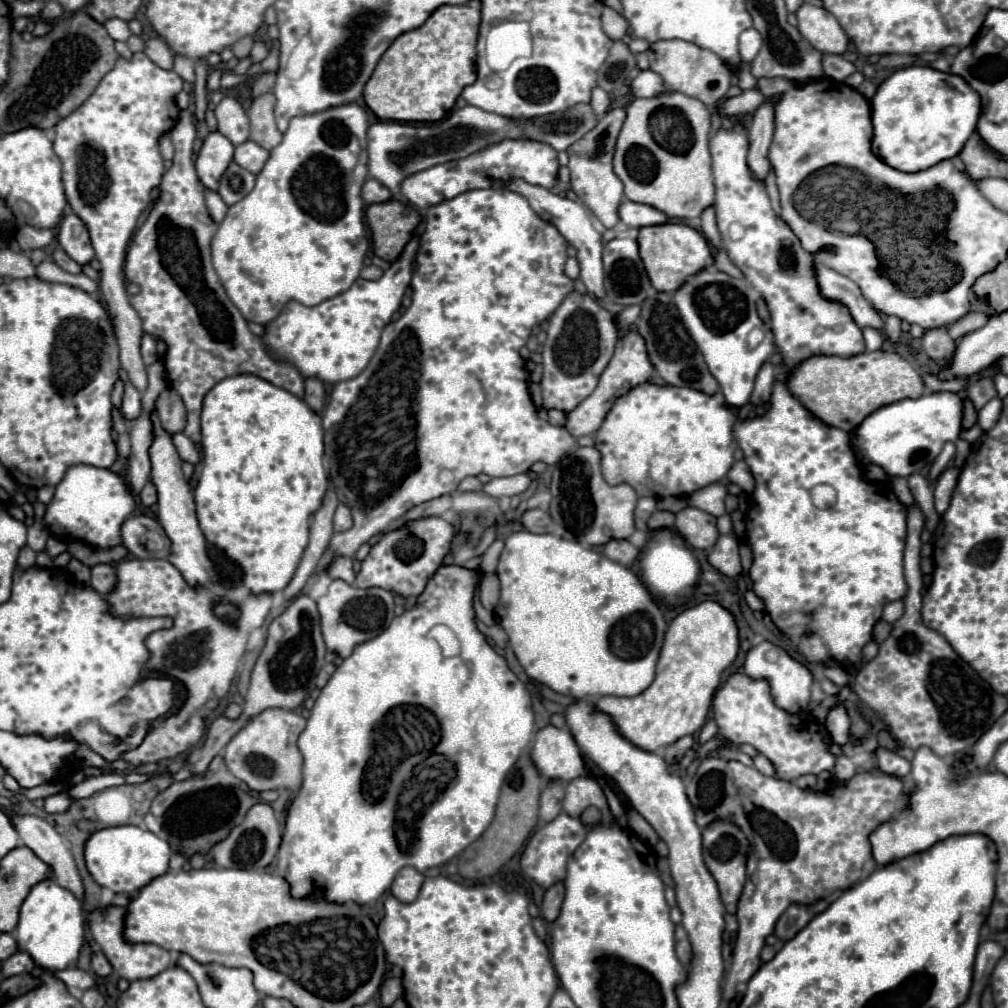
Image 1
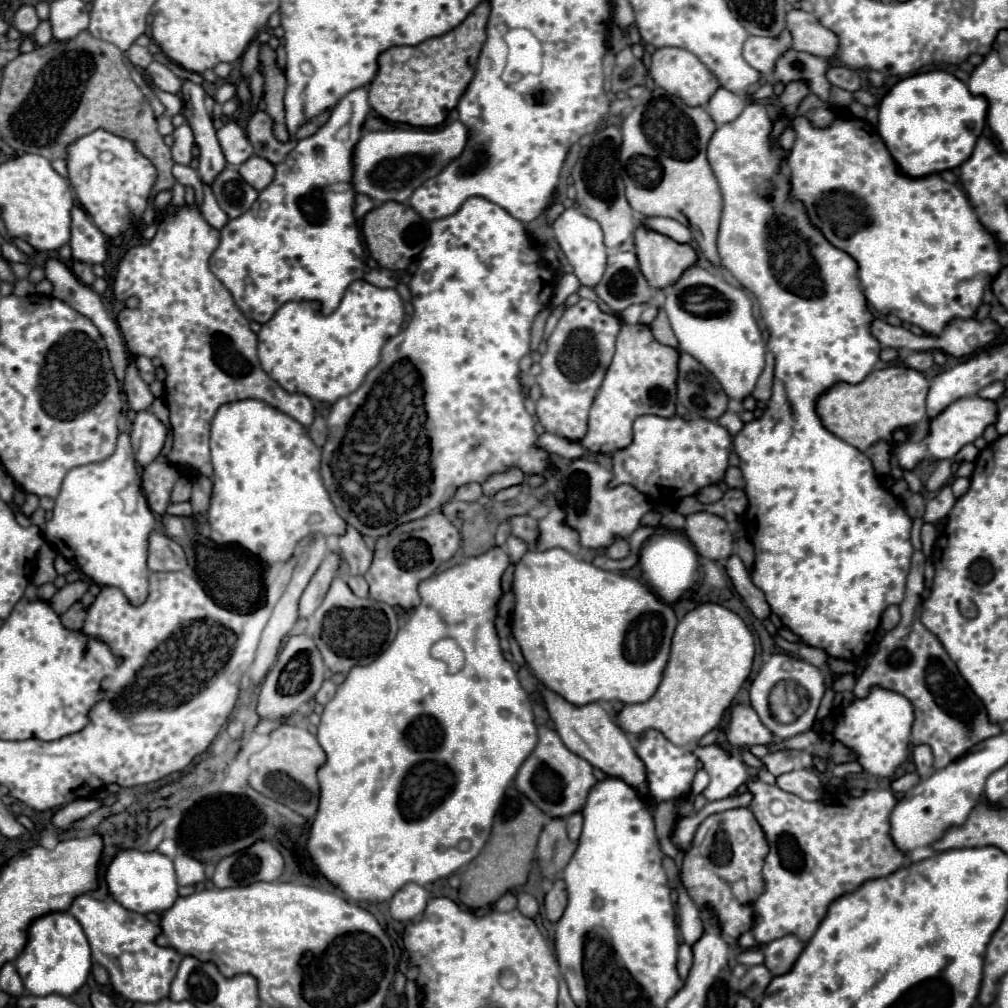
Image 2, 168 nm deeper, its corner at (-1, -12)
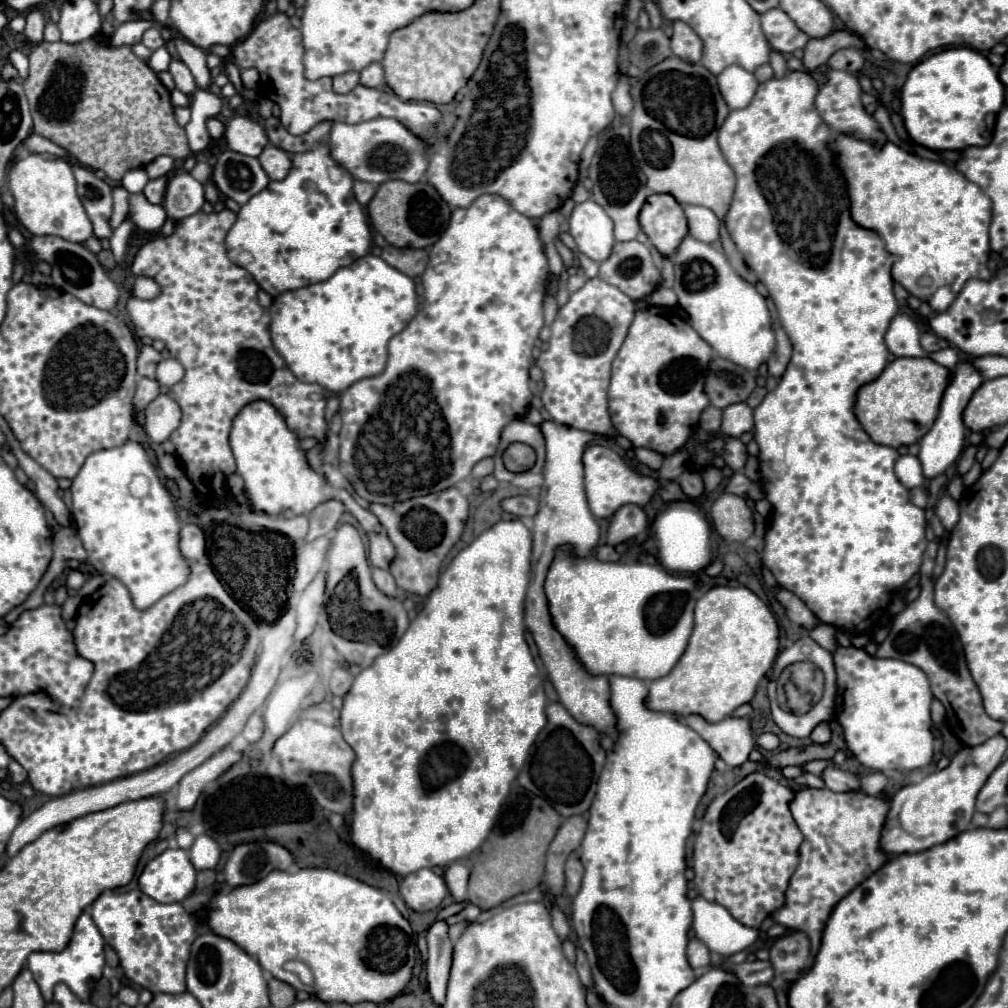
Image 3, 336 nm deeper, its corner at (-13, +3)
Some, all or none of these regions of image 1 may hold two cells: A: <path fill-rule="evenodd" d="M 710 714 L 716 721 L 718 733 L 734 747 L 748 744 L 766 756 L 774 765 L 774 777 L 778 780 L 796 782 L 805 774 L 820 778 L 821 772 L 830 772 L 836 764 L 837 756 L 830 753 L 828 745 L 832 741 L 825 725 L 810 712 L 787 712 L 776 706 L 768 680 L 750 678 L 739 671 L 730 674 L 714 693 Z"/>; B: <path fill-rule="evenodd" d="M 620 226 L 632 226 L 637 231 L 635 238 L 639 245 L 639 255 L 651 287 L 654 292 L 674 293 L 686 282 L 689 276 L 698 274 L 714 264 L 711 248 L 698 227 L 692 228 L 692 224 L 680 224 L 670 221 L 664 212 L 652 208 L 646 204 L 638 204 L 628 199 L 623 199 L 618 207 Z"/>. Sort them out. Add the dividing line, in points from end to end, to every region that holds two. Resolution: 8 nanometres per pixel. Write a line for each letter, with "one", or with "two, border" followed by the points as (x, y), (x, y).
A: one
B: two, border (670, 221), (656, 225), (646, 225), (637, 231)

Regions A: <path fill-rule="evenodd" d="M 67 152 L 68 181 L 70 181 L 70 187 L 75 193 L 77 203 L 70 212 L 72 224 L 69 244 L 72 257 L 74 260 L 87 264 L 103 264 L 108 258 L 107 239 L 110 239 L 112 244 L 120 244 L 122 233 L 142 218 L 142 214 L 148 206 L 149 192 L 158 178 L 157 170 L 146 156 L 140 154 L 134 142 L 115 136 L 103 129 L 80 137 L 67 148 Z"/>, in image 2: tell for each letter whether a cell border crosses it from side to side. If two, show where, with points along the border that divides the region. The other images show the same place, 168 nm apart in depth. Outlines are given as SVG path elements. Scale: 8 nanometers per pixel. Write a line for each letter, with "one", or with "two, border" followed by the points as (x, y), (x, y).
A: two, border (77, 204), (92, 221), (107, 238)

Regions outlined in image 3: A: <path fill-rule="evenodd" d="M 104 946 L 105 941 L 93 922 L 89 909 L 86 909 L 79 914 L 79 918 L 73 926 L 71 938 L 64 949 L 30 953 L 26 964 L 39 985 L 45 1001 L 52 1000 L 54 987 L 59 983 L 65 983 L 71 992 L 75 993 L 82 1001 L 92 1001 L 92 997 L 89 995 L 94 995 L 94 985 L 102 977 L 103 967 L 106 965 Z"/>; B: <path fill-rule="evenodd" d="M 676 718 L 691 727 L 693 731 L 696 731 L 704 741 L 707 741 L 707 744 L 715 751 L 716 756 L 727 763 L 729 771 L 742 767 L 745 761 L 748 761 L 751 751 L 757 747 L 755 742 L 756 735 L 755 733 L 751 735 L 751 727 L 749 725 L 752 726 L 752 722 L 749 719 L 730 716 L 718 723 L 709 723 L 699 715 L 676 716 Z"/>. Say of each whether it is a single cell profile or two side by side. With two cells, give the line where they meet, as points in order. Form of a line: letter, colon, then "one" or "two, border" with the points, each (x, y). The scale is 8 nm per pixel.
A: one
B: one

